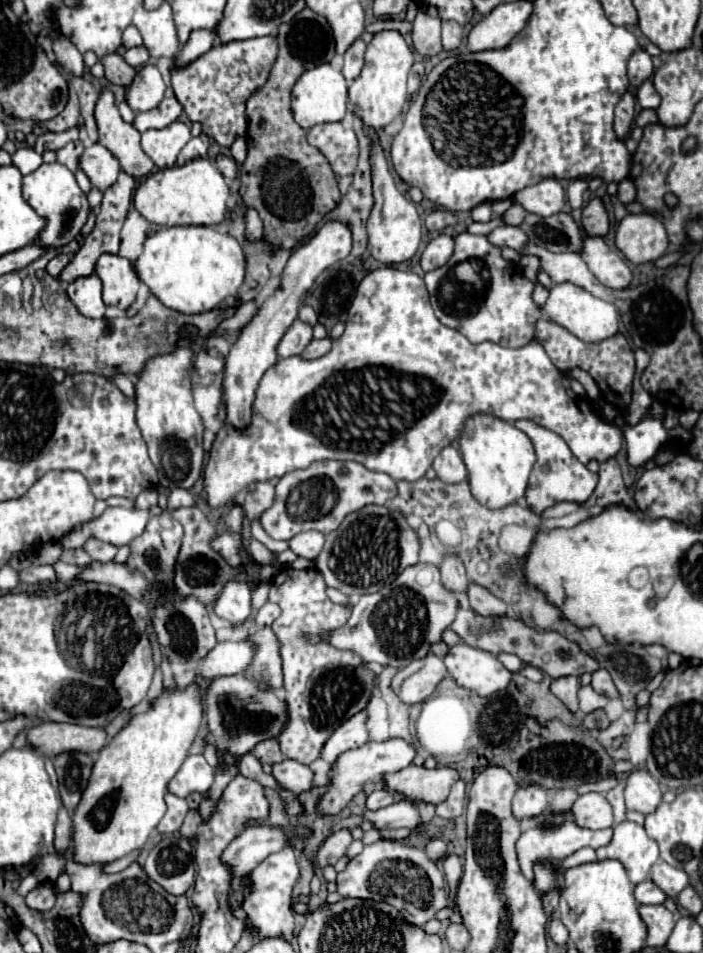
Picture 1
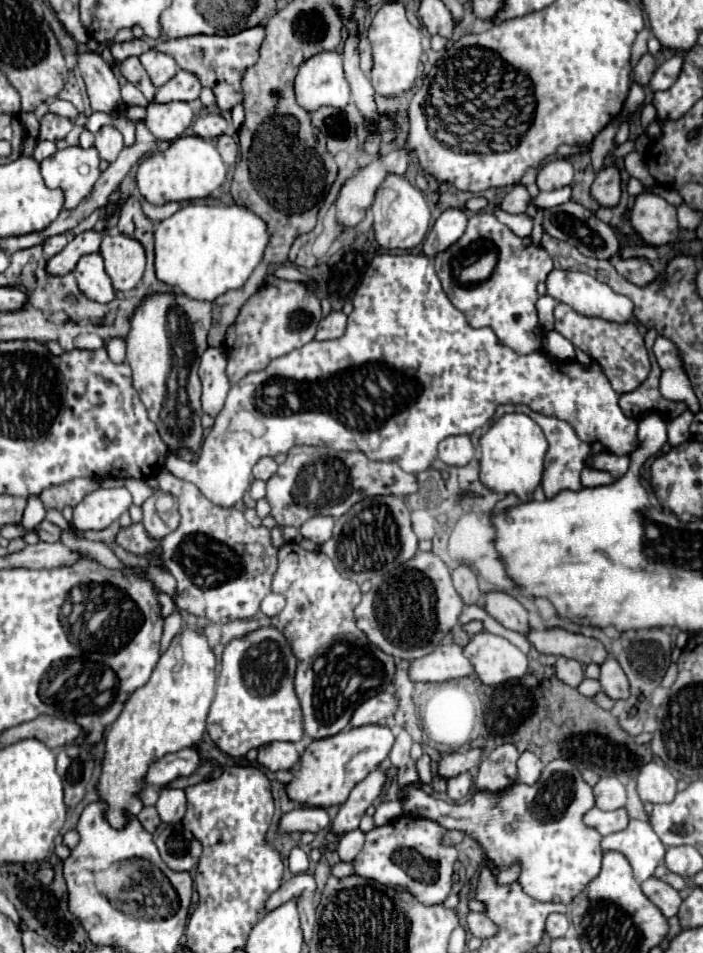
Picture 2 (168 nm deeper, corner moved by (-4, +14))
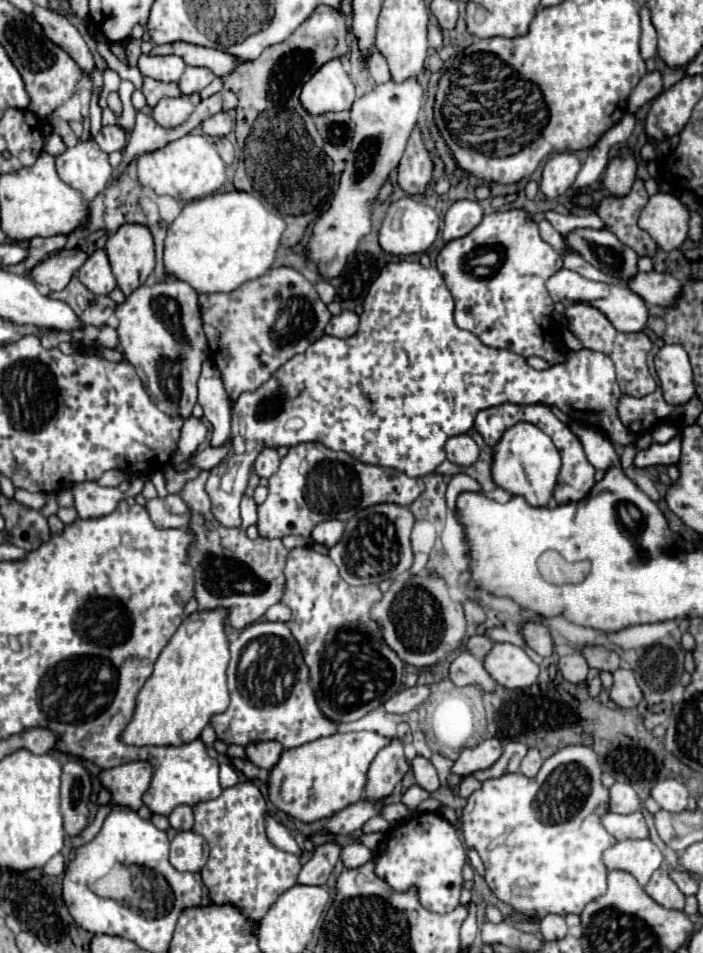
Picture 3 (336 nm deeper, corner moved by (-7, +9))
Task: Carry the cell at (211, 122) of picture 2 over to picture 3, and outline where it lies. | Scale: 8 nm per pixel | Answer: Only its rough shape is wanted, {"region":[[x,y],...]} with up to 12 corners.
{"region":[[218,112],[202,122],[202,132],[222,138],[232,132],[232,118]]}

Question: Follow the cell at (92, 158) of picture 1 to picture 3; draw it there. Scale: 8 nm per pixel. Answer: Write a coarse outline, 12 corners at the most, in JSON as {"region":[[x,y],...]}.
{"region":[[102,126],[94,142],[106,152],[126,146],[120,126]]}

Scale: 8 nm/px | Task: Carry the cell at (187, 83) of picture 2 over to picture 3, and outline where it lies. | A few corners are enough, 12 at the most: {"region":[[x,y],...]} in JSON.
{"region":[[188,66],[178,82],[182,96],[198,94],[214,80],[206,68]]}

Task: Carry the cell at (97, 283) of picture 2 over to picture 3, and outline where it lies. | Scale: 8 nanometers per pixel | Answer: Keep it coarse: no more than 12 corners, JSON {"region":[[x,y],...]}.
{"region":[[96,250],[80,268],[78,280],[94,294],[116,288],[104,250]]}

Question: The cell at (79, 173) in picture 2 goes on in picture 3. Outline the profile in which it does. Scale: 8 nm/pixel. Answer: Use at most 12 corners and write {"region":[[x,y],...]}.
{"region":[[80,140],[56,156],[68,186],[94,200],[112,176],[108,154]]}

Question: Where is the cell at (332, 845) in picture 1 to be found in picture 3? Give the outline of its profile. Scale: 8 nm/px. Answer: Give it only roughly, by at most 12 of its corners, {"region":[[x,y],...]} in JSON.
{"region":[[398,738],[370,764],[364,798],[380,802],[408,772]]}

